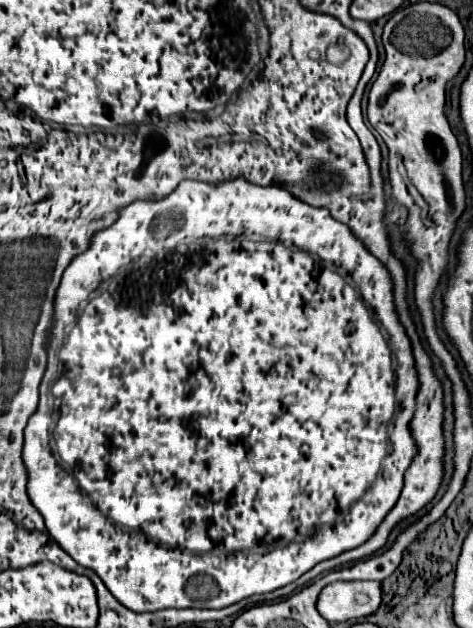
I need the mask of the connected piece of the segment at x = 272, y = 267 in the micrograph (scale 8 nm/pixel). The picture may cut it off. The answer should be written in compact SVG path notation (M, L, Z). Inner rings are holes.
M233 178L215 184L183 180L165 198L151 202L137 200L123 206L117 214L117 222L99 230L91 238L89 248L71 260L61 278L55 296L55 316L47 346L47 370L39 386L37 412L25 428L23 464L27 468L27 494L31 504L43 516L51 538L67 554L71 552L69 556L77 564L95 570L109 592L133 612L159 612L165 608L227 608L253 594L273 592L297 580L317 562L335 558L337 554L365 544L375 534L387 512L397 504L403 490L405 468L409 468L417 456L417 442L409 422L415 412L419 378L411 340L397 316L393 278L389 278L391 274L385 264L365 248L349 226L337 222L329 210L315 208L295 198L285 188L263 188L247 178ZM337 268L345 270L345 274L353 278L353 284L349 284ZM81 300L87 302L83 310ZM381 326L387 332L389 342L381 332ZM393 354L397 356L397 392ZM54 406L59 410L57 422L52 417ZM53 424L59 462L65 464L69 472L57 464L56 456L49 450ZM383 460L387 460L385 470ZM119 530L121 534L133 534L133 542L123 536L115 538Z

